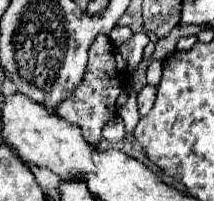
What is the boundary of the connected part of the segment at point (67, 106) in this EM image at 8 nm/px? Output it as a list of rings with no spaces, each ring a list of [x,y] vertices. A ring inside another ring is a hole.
[[[99,34],[89,48],[89,64],[85,70],[85,78],[79,84],[77,92],[69,100],[59,104],[59,114],[67,122],[77,124],[81,128],[83,138],[89,144],[97,146],[103,140],[103,136],[101,136],[103,126],[109,122],[109,118],[113,118],[117,114],[117,98],[119,98],[121,90],[123,90],[123,80],[117,70],[117,64],[115,64],[115,48],[107,36]]]

